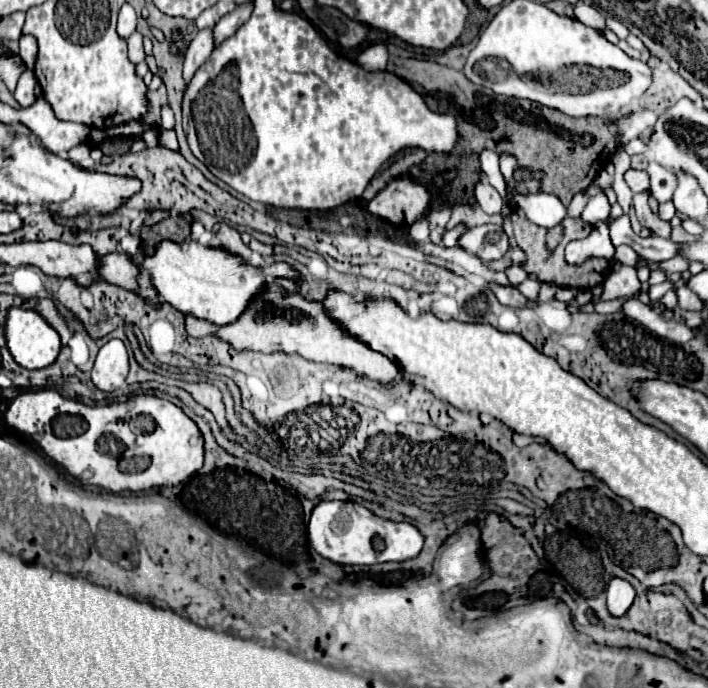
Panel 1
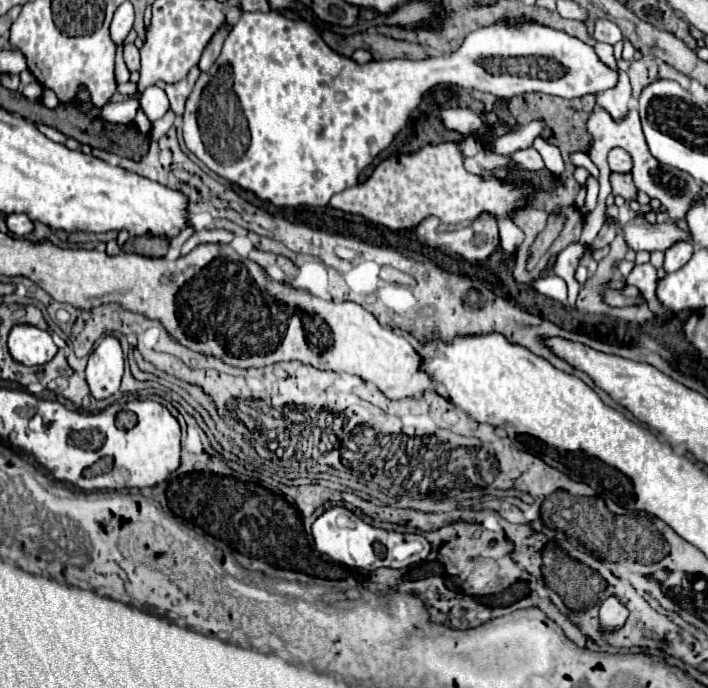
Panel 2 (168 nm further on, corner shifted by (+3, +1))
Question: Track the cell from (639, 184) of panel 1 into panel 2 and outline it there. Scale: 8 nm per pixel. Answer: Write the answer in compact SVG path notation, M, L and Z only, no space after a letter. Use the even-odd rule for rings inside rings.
M612 149L608 153L608 165L612 173L630 173L632 169L632 157L624 149Z

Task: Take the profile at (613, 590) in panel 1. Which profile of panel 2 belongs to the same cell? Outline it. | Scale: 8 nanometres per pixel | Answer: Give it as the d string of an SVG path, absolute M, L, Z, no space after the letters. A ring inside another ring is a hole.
M616 595L606 597L604 603L600 605L600 625L604 629L622 627L626 623L626 617L628 617L628 609Z

